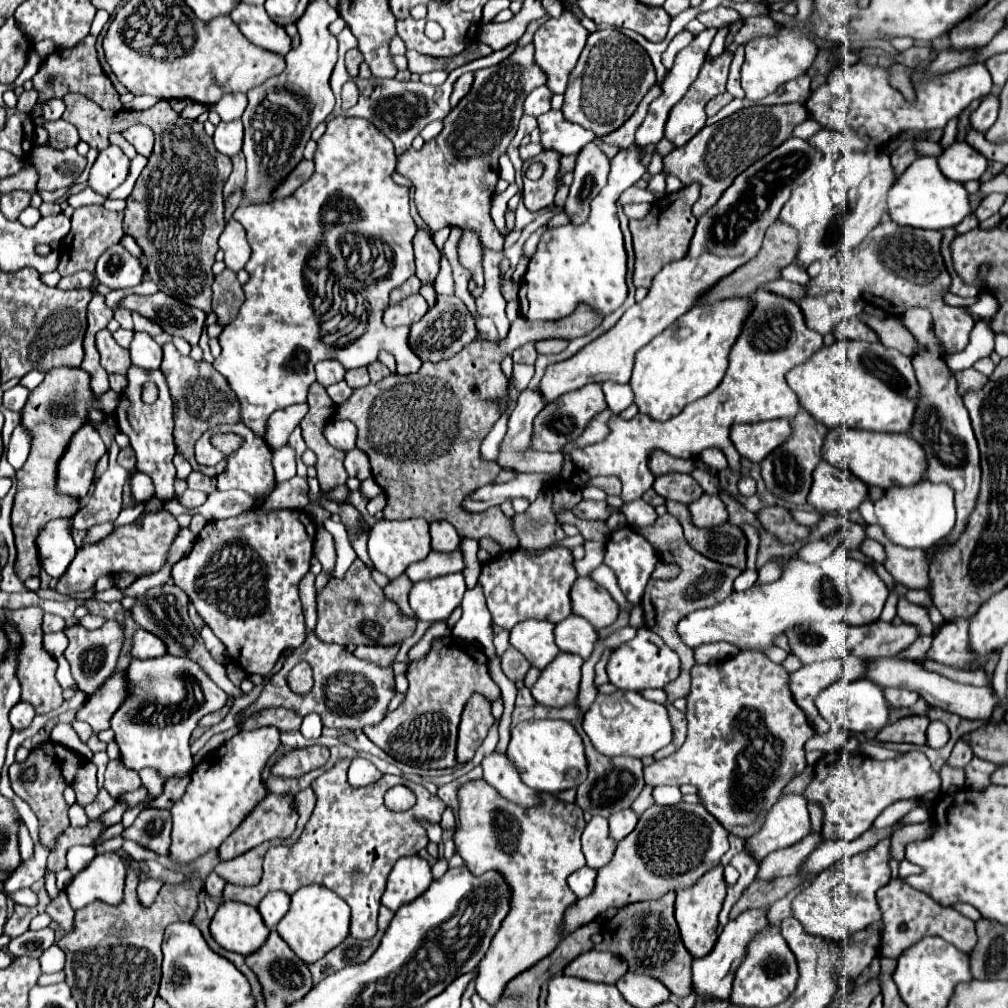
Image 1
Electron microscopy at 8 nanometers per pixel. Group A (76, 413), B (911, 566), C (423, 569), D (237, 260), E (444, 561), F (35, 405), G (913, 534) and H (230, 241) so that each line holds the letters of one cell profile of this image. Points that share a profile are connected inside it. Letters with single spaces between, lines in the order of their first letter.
A F
B
C E
D H
G

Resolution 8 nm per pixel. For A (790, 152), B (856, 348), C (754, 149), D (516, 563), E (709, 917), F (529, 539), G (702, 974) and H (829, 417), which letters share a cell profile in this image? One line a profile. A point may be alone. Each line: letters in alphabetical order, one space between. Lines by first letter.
A
B H
C
D
E
F
G

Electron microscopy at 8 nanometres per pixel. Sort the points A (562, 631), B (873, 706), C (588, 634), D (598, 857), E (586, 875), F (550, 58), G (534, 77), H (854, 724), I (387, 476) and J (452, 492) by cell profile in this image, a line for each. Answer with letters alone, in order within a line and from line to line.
A C
B H
D
E
F
G
I J

